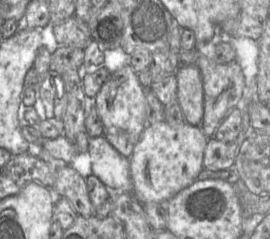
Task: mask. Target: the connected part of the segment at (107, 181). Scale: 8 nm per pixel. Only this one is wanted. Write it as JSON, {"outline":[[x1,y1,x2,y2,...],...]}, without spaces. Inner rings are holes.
{"outline":[[102,135,89,137,92,174,107,187,132,192,129,158,122,156]]}

